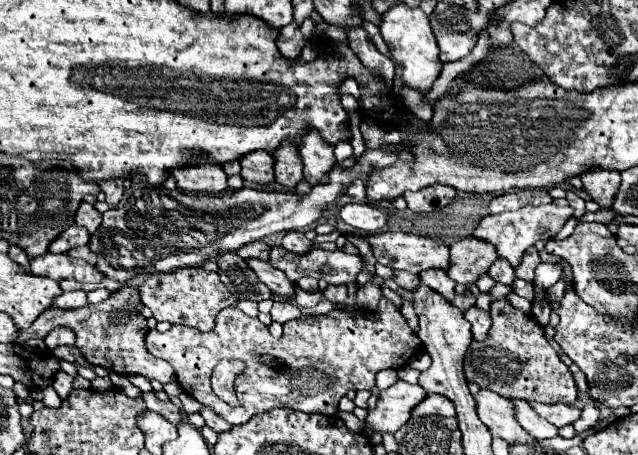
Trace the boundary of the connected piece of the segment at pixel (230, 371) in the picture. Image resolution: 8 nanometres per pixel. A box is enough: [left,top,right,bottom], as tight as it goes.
[212,360,246,405]

